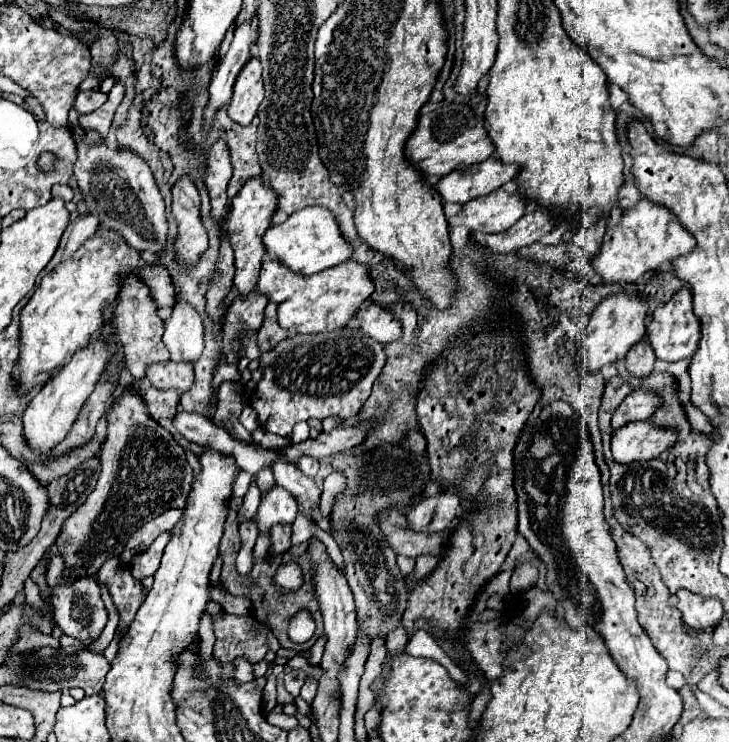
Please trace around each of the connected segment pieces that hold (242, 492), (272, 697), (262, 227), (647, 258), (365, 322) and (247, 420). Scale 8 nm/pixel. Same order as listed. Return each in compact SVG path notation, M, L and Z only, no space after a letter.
M241 470L241 472L237 474L233 484L233 496L243 498L248 492L253 478L254 475Z
M276 664L269 675L267 686L265 686L265 696L263 696L263 714L267 716L275 706L277 706L276 678L284 671L284 666Z
M251 178L251 180L247 180L247 186L243 186L231 202L231 212L229 212L223 228L225 228L227 238L229 238L233 252L235 252L233 286L239 290L241 296L249 294L257 284L257 274L259 274L261 260L265 254L263 234L271 226L271 216L277 210L277 198L279 198L277 192L271 186L265 186L263 178Z
M641 198L635 206L623 210L621 220L617 224L607 222L603 244L593 258L593 268L607 284L637 282L651 268L667 272L671 260L691 252L693 246L695 238L691 236L691 232L683 230L681 222L675 214L671 214L671 210L647 198Z
M369 302L361 306L357 318L361 320L361 330L375 338L377 342L395 342L403 336L401 322L393 316L393 312L381 304Z
M247 406L245 410L243 410L243 414L241 414L241 424L249 430L249 432L255 432L257 428L259 428L259 422L257 422L257 412L251 408L251 406Z

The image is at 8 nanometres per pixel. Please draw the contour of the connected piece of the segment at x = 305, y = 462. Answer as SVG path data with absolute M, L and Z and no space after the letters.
M301 456L299 462L297 462L297 466L299 466L299 470L303 474L307 474L307 476L313 478L317 474L317 470L319 470L319 460L313 458L313 456Z

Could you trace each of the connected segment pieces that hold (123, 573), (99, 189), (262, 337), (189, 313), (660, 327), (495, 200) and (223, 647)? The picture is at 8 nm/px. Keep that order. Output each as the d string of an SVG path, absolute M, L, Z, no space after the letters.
M113 558L111 562L103 564L103 570L99 570L97 582L109 588L121 616L119 628L125 634L125 628L131 622L133 608L139 608L145 600L141 582L135 580L129 570L119 570L119 558Z
M85 132L83 138L97 144L77 148L79 158L73 170L89 212L97 216L103 226L121 232L137 252L151 252L153 256L159 256L167 242L169 224L165 218L165 202L159 194L159 188L155 186L155 178L151 178L149 166L137 154L107 148L99 134Z
M269 302L267 308L265 308L265 322L259 328L259 336L257 336L261 352L269 352L271 348L275 348L287 336L289 336L289 332L283 330L277 324L277 306L275 306L275 302Z
M177 298L177 302L171 310L171 318L165 322L163 342L165 342L167 350L171 352L173 362L195 362L203 352L203 318L183 298Z
M681 288L667 304L661 304L655 308L651 322L647 324L647 336L651 342L651 348L655 350L657 358L661 360L681 360L681 358L691 358L699 346L701 330L699 330L699 320L693 314L691 308L691 292L687 288Z
M495 190L491 192L489 196L483 196L483 198L475 198L475 200L469 200L465 206L463 206L463 212L459 216L455 216L451 222L453 224L463 224L467 226L471 232L485 232L485 234L497 234L497 232L505 232L509 230L525 212L527 212L527 198L521 196L519 192L505 192L505 190Z
M223 612L221 616L213 618L213 632L215 632L213 654L215 654L215 660L219 660L221 664L223 680L237 682L233 660L245 658L251 664L255 664L262 661L265 654L269 652L267 636L257 630L249 614L233 616Z

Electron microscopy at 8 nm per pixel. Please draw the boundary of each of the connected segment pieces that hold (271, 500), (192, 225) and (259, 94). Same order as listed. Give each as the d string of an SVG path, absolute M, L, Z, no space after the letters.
M281 486L262 497L255 520L259 532L267 532L273 524L289 524L296 519L298 507L294 497Z
M187 176L173 186L173 216L179 222L177 256L185 266L193 266L207 248L207 232L199 218L199 192Z
M251 58L233 86L233 98L227 108L227 114L237 124L249 126L257 116L257 108L261 102L263 102L261 62L257 58Z

